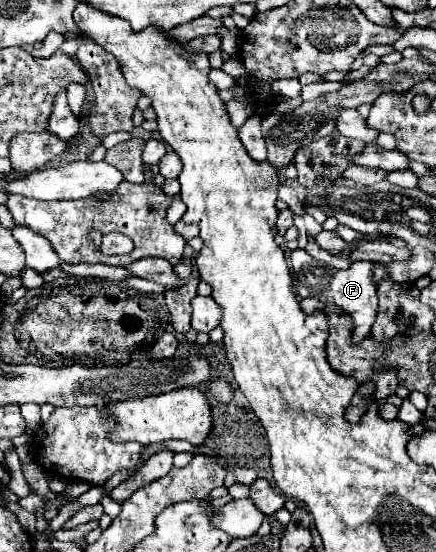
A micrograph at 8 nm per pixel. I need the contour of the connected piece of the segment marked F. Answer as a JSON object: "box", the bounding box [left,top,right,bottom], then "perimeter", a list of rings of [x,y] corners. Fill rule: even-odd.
{"box":[290,248,378,344],"perimeter":[[[298,248],[290,254],[290,264],[292,264],[292,278],[294,278],[298,298],[318,298],[324,304],[338,306],[352,320],[352,340],[360,344],[364,338],[368,338],[376,318],[376,310],[378,310],[376,284],[372,278],[372,268],[374,268],[372,262],[366,262],[366,260],[354,262],[348,270],[338,270],[338,272],[322,270],[320,262],[308,256],[306,250]]]}

